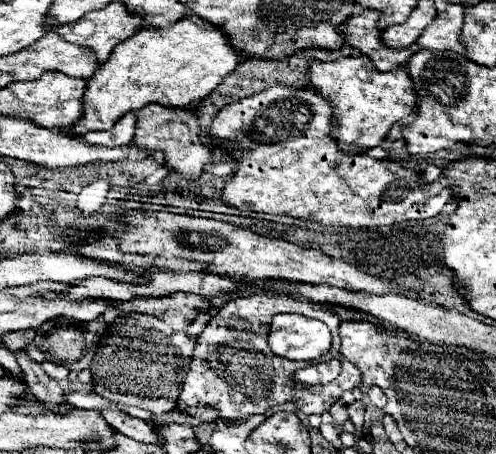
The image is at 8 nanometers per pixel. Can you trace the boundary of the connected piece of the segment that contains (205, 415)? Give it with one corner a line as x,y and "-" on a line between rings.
186,407
183,411
200,421
208,421
208,423
216,421
218,417
218,409
210,409
210,407

